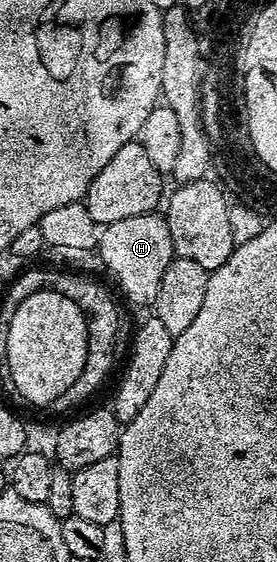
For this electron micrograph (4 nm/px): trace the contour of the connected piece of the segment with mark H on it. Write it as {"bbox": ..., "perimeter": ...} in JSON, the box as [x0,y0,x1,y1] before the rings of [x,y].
{"bbox":[97,212,176,306],"perimeter":[[[161,212],[132,215],[132,219],[119,219],[118,222],[105,226],[98,238],[97,256],[102,256],[108,272],[114,276],[116,284],[122,288],[122,293],[134,305],[149,306],[160,291],[160,279],[164,279],[164,271],[168,271],[170,262],[176,254],[172,247],[172,231],[168,231],[168,223]]]}

